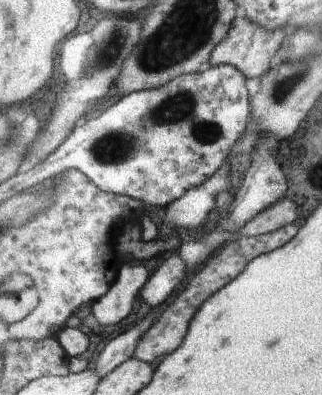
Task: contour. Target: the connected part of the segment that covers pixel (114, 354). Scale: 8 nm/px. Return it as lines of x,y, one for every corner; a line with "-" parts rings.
166,302
158,304
158,306
156,306
157,309
152,308
139,324
120,334
104,346
94,366
94,372
100,376
100,379
106,376
106,374
110,374
110,372
117,366
120,366
122,362
134,356
134,351
136,350
136,346
138,346
138,342
140,342
140,338
142,338
142,336
158,322
158,318
162,316
164,310
161,311
160,308
164,303

